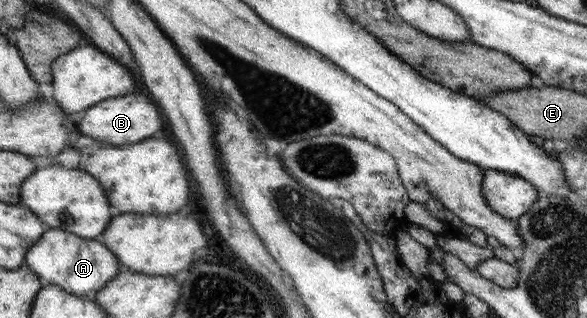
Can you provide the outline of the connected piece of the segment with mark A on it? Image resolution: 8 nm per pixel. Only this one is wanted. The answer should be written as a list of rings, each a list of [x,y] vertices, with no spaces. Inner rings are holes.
[[[48,228],[41,238],[29,247],[25,255],[26,265],[43,281],[61,287],[70,295],[94,298],[105,285],[122,270],[119,261],[104,243],[94,239],[82,239],[63,229]]]

